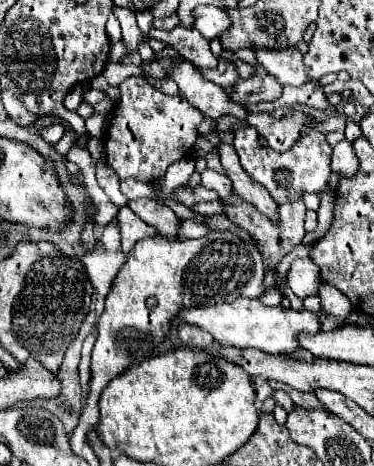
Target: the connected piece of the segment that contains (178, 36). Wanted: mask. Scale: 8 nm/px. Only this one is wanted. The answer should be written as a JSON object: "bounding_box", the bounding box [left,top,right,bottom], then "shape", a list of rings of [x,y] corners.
{"bounding_box":[149,25,217,69],"shape":[[[179,25],[171,31],[163,31],[163,29],[153,27],[149,31],[149,37],[159,39],[165,45],[173,45],[173,49],[177,49],[185,59],[189,59],[199,69],[217,67],[217,57],[213,57],[209,51],[209,41],[197,29],[185,29]]]}

